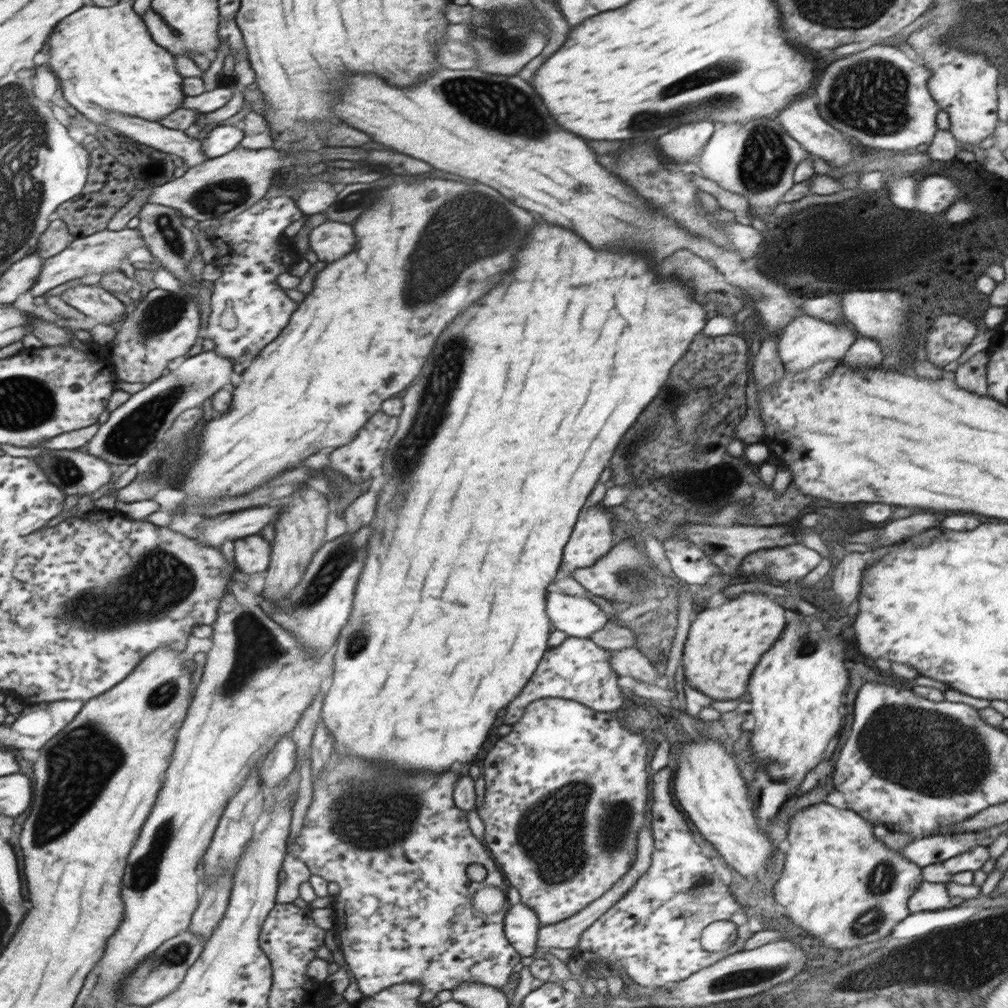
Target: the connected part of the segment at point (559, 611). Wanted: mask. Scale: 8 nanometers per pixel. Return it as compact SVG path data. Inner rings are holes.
M554 592L547 594L546 600L546 612L552 623L552 629L562 630L568 637L590 639L597 630L611 623L609 616L590 599Z

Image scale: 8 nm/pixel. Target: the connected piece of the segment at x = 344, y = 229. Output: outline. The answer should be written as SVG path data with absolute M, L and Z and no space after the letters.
M326 222L312 229L309 234L309 244L320 260L334 262L346 256L346 252L354 250L356 234L348 224Z

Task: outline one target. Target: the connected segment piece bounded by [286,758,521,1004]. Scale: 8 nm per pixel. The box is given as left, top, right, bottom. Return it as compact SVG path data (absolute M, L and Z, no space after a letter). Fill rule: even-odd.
M348 758L342 764L352 764L350 766L350 778L346 784L350 784L352 790L348 790L344 794L342 800L338 800L338 804L326 804L326 808L322 808L320 804L311 804L306 817L304 817L303 829L300 835L296 837L294 844L286 850L306 863L312 875L323 876L328 882L336 882L340 886L340 893L333 898L332 907L337 916L337 924L332 928L335 936L340 937L340 948L344 958L354 974L360 991L364 997L372 997L385 988L402 984L405 982L420 983L423 986L422 995L420 995L420 1004L429 1003L434 997L443 990L450 990L460 986L463 982L479 982L501 989L505 984L510 982L510 976L514 972L514 966L520 962L521 956L516 949L508 942L504 932L504 917L507 913L507 907L502 908L496 914L484 914L474 908L474 893L484 887L501 887L503 890L509 887L503 872L495 863L484 848L483 841L476 839L470 831L468 825L467 812L460 810L454 802L453 791L455 782L458 780L462 770L456 765L456 774L454 772L446 772L440 776L432 776L432 774L406 774L406 772L398 772L398 770L380 770L372 764L366 764L362 760L356 758ZM472 864L480 864L487 870L486 878L481 882L470 881L466 868Z

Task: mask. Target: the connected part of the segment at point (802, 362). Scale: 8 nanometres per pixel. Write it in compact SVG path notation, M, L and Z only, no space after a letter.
M798 315L779 335L778 356L788 372L808 370L818 362L829 358L842 358L850 345L857 339L856 331L850 325L832 324L808 315Z

